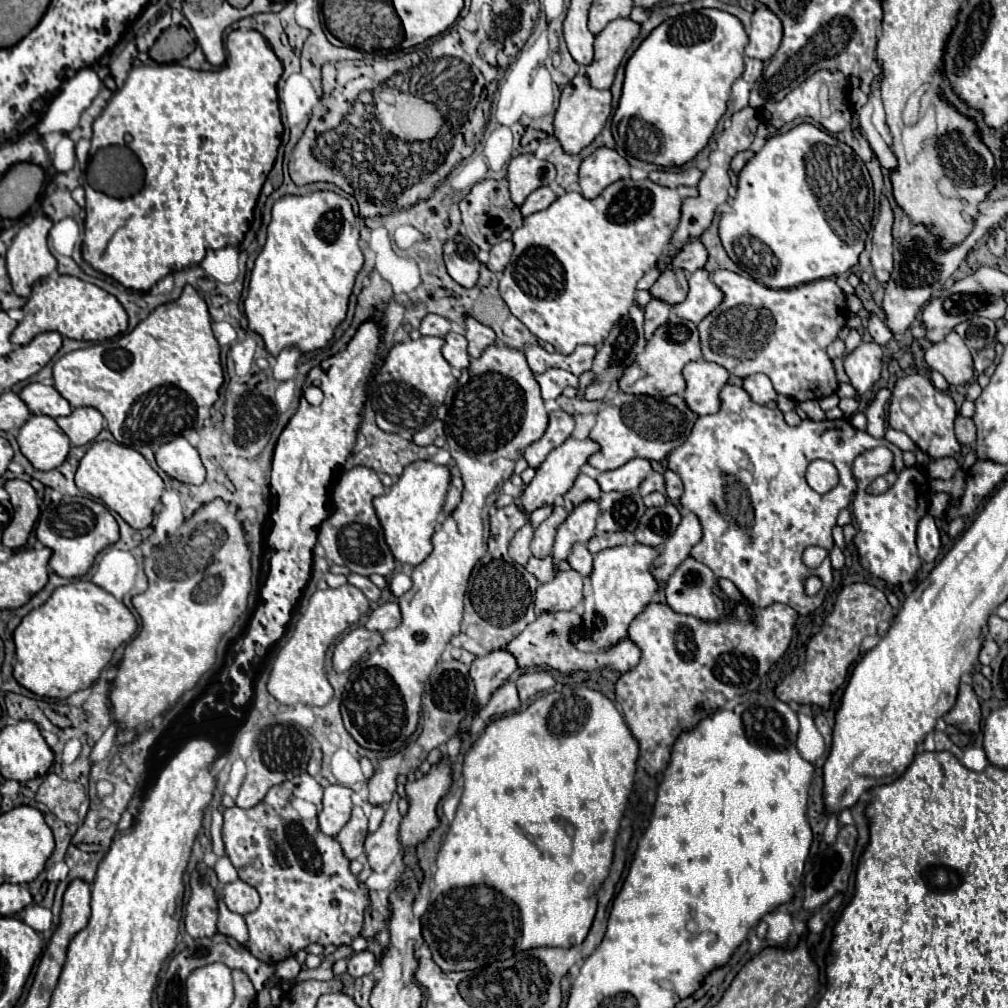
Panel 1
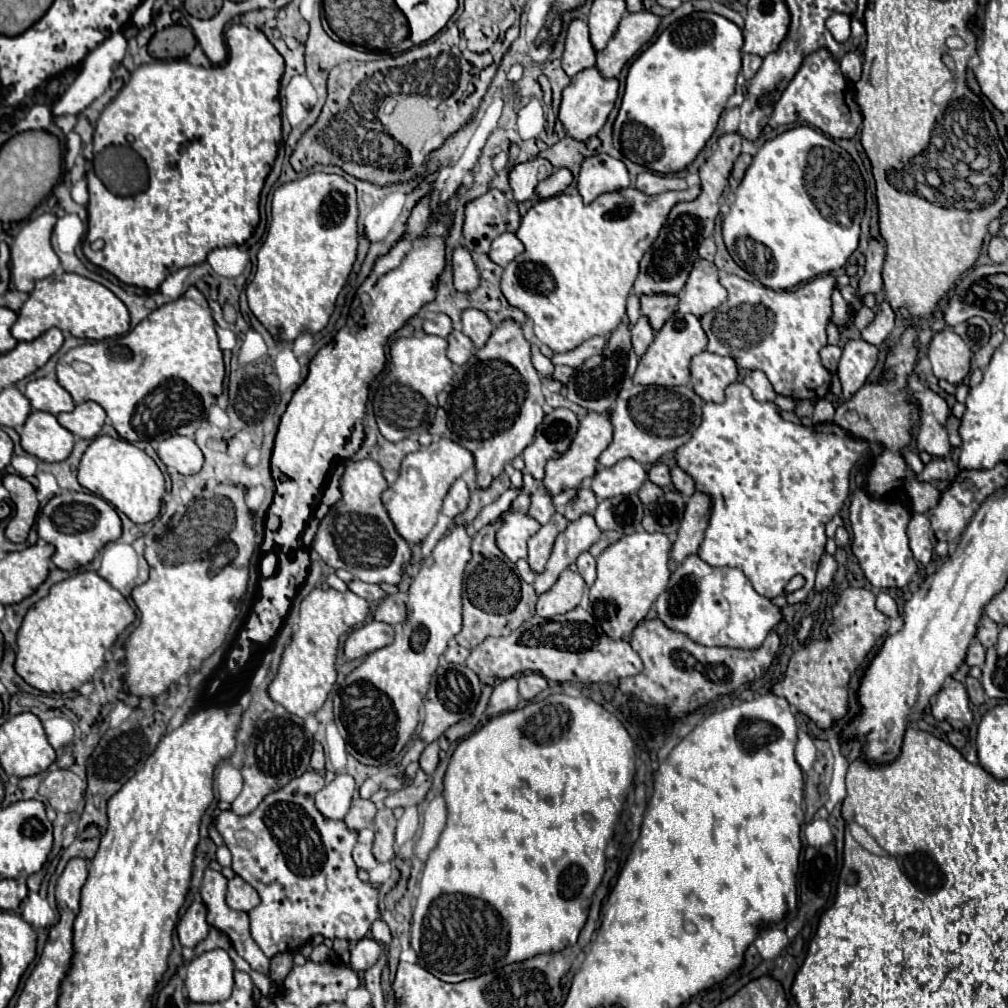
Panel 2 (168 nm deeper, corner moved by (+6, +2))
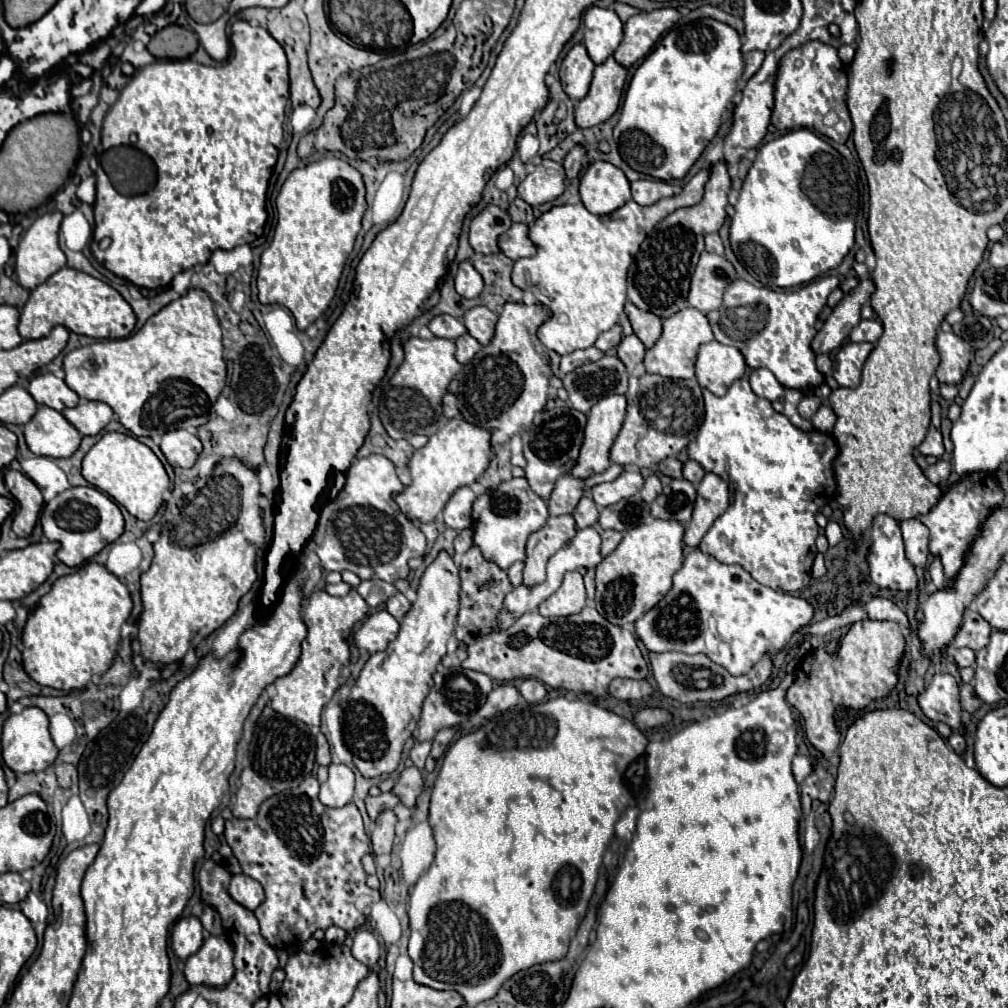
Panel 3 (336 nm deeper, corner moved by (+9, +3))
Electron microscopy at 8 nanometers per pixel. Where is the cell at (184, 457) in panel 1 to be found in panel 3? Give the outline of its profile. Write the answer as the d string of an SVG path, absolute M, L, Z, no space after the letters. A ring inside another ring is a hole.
M185 429L165 433L159 447L171 467L183 467L183 469L193 467L201 453L201 441L197 439L197 435Z

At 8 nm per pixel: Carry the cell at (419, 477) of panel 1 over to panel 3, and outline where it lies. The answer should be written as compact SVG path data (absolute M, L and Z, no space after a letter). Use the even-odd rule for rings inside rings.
M459 417L449 419L441 431L429 437L425 447L413 453L413 457L409 459L411 485L395 493L393 501L399 505L399 509L409 521L431 523L445 507L447 499L453 495L455 489L463 485L473 485L475 479L487 469L489 453L489 437L487 433L483 433L483 429L475 429L475 425L467 425L467 421Z

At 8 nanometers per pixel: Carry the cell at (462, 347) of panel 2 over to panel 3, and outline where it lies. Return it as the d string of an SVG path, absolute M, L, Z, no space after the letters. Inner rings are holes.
M469 333L457 337L457 339L455 339L455 345L457 345L455 357L457 357L459 363L467 363L467 361L471 361L471 357L481 349L481 345L479 345Z

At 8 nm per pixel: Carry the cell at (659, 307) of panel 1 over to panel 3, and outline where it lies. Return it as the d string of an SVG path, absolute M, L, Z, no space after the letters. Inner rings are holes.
M635 333L621 339L621 343L619 343L619 347L617 347L617 357L627 365L629 371L631 371L637 363L643 361L643 355L645 355L645 345L641 343L641 339L639 339Z

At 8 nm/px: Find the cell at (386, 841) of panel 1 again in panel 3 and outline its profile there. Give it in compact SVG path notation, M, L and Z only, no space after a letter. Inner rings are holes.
M389 809L383 811L375 819L375 829L373 829L373 835L371 835L371 843L373 843L373 853L375 855L391 853L393 841L395 841L395 823L397 823L397 817Z

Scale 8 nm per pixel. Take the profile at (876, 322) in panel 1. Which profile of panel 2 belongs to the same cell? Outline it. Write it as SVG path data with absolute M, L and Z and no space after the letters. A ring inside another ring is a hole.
M862 306L862 308L860 308L860 312L858 312L858 314L856 314L856 318L854 318L854 326L856 326L858 330L862 330L862 328L866 328L872 320L874 320L874 312L872 312L872 308Z

